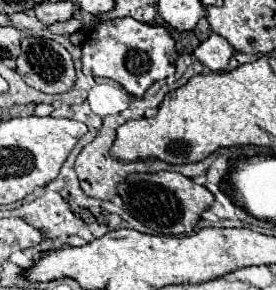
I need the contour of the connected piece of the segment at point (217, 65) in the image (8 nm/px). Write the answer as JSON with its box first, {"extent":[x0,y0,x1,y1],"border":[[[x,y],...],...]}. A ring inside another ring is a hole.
{"extent":[193,34,233,72],"border":[[[211,34],[211,36],[209,36],[205,42],[201,42],[201,44],[195,48],[195,52],[193,52],[193,56],[195,56],[201,64],[209,66],[213,72],[225,70],[225,66],[229,64],[231,54],[233,54],[231,44],[229,44],[225,38],[221,38],[219,34]]]}

